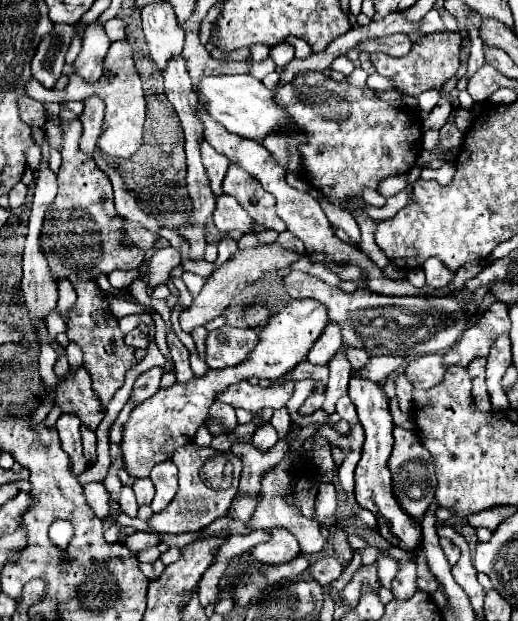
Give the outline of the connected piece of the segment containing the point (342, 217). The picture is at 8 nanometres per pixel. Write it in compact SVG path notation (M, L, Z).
M326 206L324 212L326 212L326 216L332 216L332 226L342 228L356 246L360 244L360 228L358 228L356 220L352 218L352 214L348 214L348 212L344 212L342 208L336 208L336 206Z

